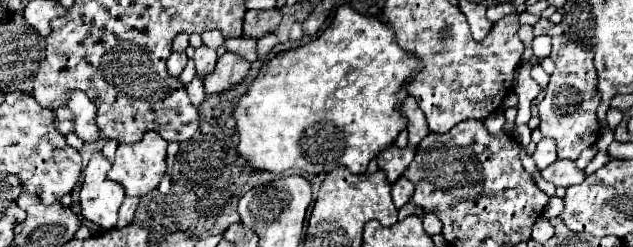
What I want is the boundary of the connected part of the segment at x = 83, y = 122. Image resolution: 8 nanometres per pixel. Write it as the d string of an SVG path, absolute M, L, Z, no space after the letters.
M74 90L70 94L70 98L66 100L66 108L72 110L74 114L74 134L80 140L96 140L100 138L98 130L96 130L96 106L92 100L88 100L88 96L82 90Z

